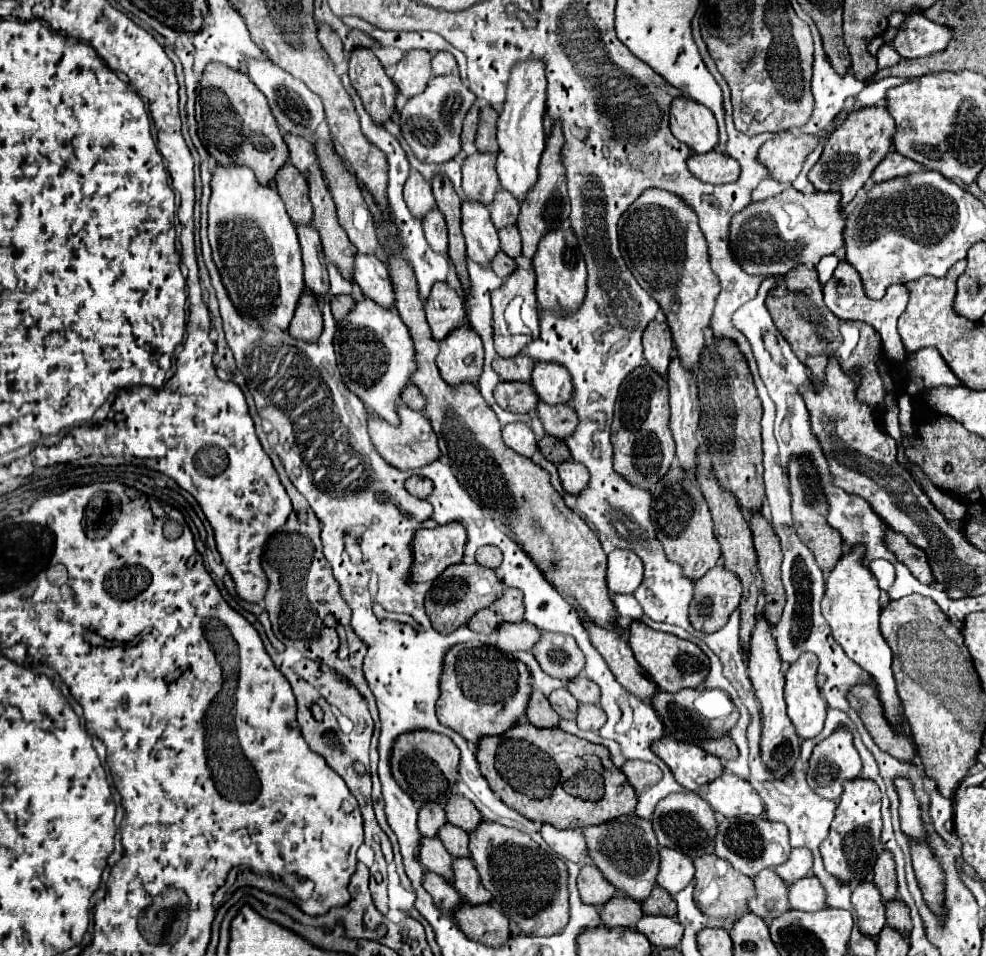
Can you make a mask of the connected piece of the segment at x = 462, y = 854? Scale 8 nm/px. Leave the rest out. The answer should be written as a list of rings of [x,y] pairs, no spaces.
[[[449,822],[439,830],[439,840],[449,850],[453,858],[471,858],[469,852],[469,834],[465,830],[459,830],[451,826]]]

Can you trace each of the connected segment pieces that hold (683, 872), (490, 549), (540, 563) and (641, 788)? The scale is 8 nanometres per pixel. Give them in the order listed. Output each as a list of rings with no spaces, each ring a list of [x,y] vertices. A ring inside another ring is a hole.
[[[661,848],[661,870],[657,876],[657,884],[661,888],[669,894],[677,894],[693,880],[693,874],[695,866],[689,856],[671,848]]]
[[[483,546],[483,548],[477,550],[475,558],[477,558],[477,564],[495,570],[501,564],[501,550],[495,548],[495,546]]]
[[[385,262],[389,266],[389,274],[391,274],[391,282],[395,286],[395,306],[403,318],[403,322],[407,324],[411,338],[415,342],[415,352],[417,352],[417,372],[413,374],[413,384],[423,392],[423,396],[427,398],[427,414],[431,420],[431,426],[439,438],[439,448],[443,458],[451,464],[457,480],[461,482],[461,486],[471,494],[471,498],[485,510],[491,512],[491,516],[495,520],[499,520],[517,540],[517,544],[523,548],[523,552],[537,564],[537,568],[545,574],[545,578],[559,590],[563,592],[565,598],[569,598],[571,604],[577,606],[579,612],[587,614],[597,626],[601,628],[615,628],[619,634],[623,634],[623,628],[619,628],[617,624],[617,610],[615,604],[607,592],[607,582],[605,582],[605,572],[607,572],[607,554],[599,542],[599,538],[595,536],[595,532],[571,510],[565,506],[563,496],[551,486],[549,482],[549,474],[537,466],[531,458],[525,458],[521,454],[515,454],[509,446],[505,446],[503,438],[501,438],[501,424],[495,416],[495,412],[491,410],[491,406],[485,404],[483,396],[479,394],[475,384],[463,384],[459,388],[447,386],[447,382],[443,382],[443,378],[439,376],[437,364],[435,364],[435,354],[439,344],[431,338],[431,330],[427,326],[425,320],[425,312],[423,312],[423,302],[419,302],[419,296],[415,294],[415,276],[411,274],[411,270],[407,270],[407,266],[399,266],[399,262]],[[553,506],[557,506],[563,516],[555,514]]]
[[[631,760],[621,770],[627,776],[627,780],[633,784],[633,788],[635,788],[637,794],[649,790],[651,786],[655,786],[663,778],[661,768],[657,764],[651,764],[651,762]]]

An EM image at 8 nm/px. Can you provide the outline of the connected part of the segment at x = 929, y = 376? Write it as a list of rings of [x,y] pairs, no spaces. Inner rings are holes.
[[[921,348],[907,356],[907,368],[911,376],[923,380],[925,388],[939,388],[939,386],[961,386],[961,380],[951,374],[949,366],[943,362],[941,354],[935,348]]]

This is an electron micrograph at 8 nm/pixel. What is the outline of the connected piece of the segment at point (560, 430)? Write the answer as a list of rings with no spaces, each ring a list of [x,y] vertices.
[[[539,402],[537,414],[539,414],[547,434],[557,436],[561,440],[565,440],[569,434],[573,434],[577,424],[579,424],[579,418],[577,418],[575,410],[569,404],[555,404],[555,406],[551,406],[551,404]]]

